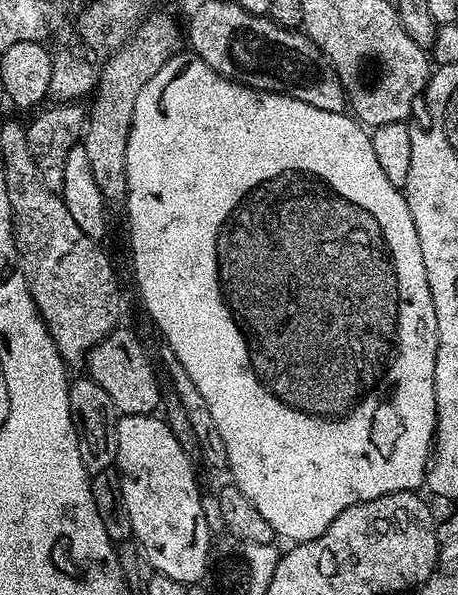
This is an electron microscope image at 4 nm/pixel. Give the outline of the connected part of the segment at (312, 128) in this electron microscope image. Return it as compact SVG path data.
M180 51L180 52L177 52L177 54L176 54L176 56L175 56L175 57L172 57L172 58L171 58L171 59L170 59L170 60L168 60L168 62L167 62L167 63L166 63L166 64L165 64L165 65L164 65L164 66L163 66L163 67L162 67L162 71L158 71L158 75L154 75L154 76L153 76L153 77L151 77L151 78L150 78L150 80L148 80L148 82L147 82L147 83L146 83L146 87L142 87L142 91L138 91L138 99L137 99L137 100L136 100L136 102L135 102L135 103L134 103L134 119L133 119L133 120L132 120L132 126L131 126L131 127L130 127L130 139L129 139L129 140L128 140L128 143L127 143L127 153L126 153L126 183L127 183L127 184L128 184L128 196L127 196L127 198L126 198L126 206L127 206L127 205L128 205L128 233L129 233L129 237L128 237L128 241L129 241L129 243L130 243L130 244L132 244L132 269L133 269L133 271L134 271L134 272L136 272L136 285L137 285L137 287L138 287L138 288L140 288L140 297L141 297L141 299L142 299L142 300L144 300L144 305L145 305L145 307L146 307L146 308L148 308L148 313L149 313L149 315L150 315L150 316L152 316L152 321L153 321L153 323L154 323L154 324L156 324L156 325L157 325L157 327L158 327L158 328L160 328L160 333L161 333L161 335L162 335L162 336L164 336L164 337L165 337L165 339L166 339L166 340L168 340L168 345L169 345L169 347L170 347L170 348L172 348L172 349L169 349L169 350L170 350L170 353L171 353L171 356L173 356L173 357L176 357L176 358L177 358L177 359L178 359L178 363L182 363L182 367L186 367L186 375L190 375L190 379L194 379L194 387L198 387L198 391L199 391L199 393L200 393L200 394L202 394L202 399L206 399L206 407L210 407L210 419L214 419L214 427L218 427L218 435L222 435L222 443L226 443L226 455L227 455L227 456L228 456L228 467L227 467L227 472L228 472L228 473L229 473L229 474L231 474L231 473L232 473L232 477L230 477L230 481L231 481L231 484L233 484L233 485L236 485L236 486L238 486L238 487L239 487L239 488L240 488L240 490L241 490L241 491L242 491L242 495L246 495L246 499L250 499L250 503L254 503L254 507L258 507L258 515L262 515L262 519L266 519L266 523L270 523L270 527L271 527L271 528L272 528L272 532L273 532L273 534L275 534L275 536L276 536L276 537L277 537L277 538L280 538L280 537L285 537L285 539L286 539L286 540L288 540L288 543L299 543L299 542L302 542L302 541L313 541L313 539L314 539L314 538L315 538L315 537L320 537L320 536L321 536L321 535L322 535L322 531L326 531L326 527L330 527L330 523L334 523L334 519L338 519L338 515L342 515L342 511L346 511L346 507L354 507L354 506L355 506L355 505L357 505L357 504L358 504L358 503L362 503L362 502L363 502L363 501L369 501L369 500L370 500L370 499L378 499L378 498L379 498L379 497L381 497L381 496L382 496L382 495L390 495L390 494L391 494L391 493L403 493L403 492L405 492L405 491L416 491L416 490L419 490L419 489L420 489L420 488L421 488L421 486L423 486L423 485L424 485L424 484L425 484L425 481L426 481L426 478L427 478L427 476L428 476L428 471L429 471L429 468L430 468L430 454L431 454L431 453L432 453L432 452L433 452L433 449L434 449L434 438L435 438L435 436L436 436L436 404L435 404L435 403L434 403L434 363L435 363L435 362L436 362L436 356L437 356L437 355L438 355L438 319L434 319L434 299L433 299L433 298L432 298L432 296L431 296L431 295L430 295L430 283L429 283L429 282L428 282L428 280L427 280L427 279L426 279L426 263L422 263L422 247L418 247L418 231L414 231L414 219L410 219L410 207L406 207L406 199L405 199L405 198L404 198L404 195L403 195L403 192L402 192L402 189L401 189L401 186L399 186L399 185L395 185L395 184L394 184L394 183L390 183L390 179L386 179L386 174L385 174L385 173L383 173L383 172L382 172L382 166L381 166L381 165L379 165L379 164L378 164L378 158L376 158L376 156L375 156L375 155L374 155L374 147L373 147L373 146L372 146L372 138L371 138L371 136L370 136L370 133L369 133L369 130L368 130L368 129L367 129L367 128L365 128L365 126L363 126L363 125L361 125L361 124L359 124L359 123L357 123L357 122L356 122L356 121L355 121L355 120L353 120L353 118L352 118L352 117L351 117L351 116L348 116L348 115L345 115L345 114L344 114L344 113L331 113L331 112L330 112L330 111L322 111L322 110L321 110L321 109L319 109L319 108L318 108L318 107L310 107L310 103L302 103L302 99L294 99L294 98L293 98L293 97L290 97L290 96L288 96L288 94L287 94L287 93L268 93L268 92L266 92L266 91L265 91L265 90L264 90L264 89L252 89L252 88L251 88L251 87L249 87L249 86L248 86L248 85L240 85L240 84L238 84L238 83L237 83L237 81L231 81L231 80L230 80L230 78L228 78L228 77L223 77L223 76L222 76L222 75L218 75L218 71L214 71L214 67L210 67L210 66L209 66L209 65L208 65L208 64L207 64L207 63L206 63L206 62L205 62L205 61L204 61L204 60L203 60L203 59L201 59L201 58L200 58L200 57L198 57L198 56L196 56L196 54L195 54L195 53L193 53L193 52L191 52L191 51Z

